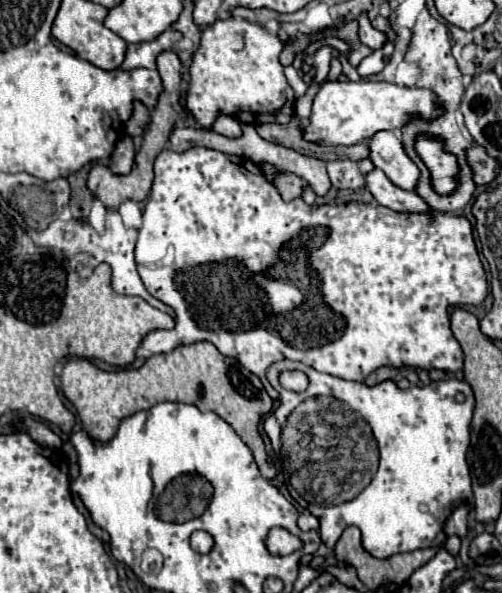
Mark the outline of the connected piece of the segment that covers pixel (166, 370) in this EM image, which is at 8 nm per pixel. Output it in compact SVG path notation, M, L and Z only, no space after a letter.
M211 342L179 346L169 354L147 358L141 368L121 368L115 372L101 370L85 358L69 358L63 366L61 390L77 408L83 430L99 442L109 442L123 418L139 410L149 410L165 400L195 404L203 412L213 410L229 422L241 440L251 448L261 474L267 480L275 478L275 468L269 462L263 438L257 430L261 416L273 408L273 400L253 372L245 370L239 362L225 358Z

